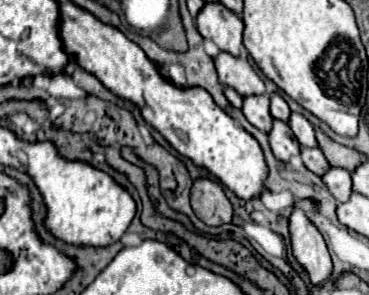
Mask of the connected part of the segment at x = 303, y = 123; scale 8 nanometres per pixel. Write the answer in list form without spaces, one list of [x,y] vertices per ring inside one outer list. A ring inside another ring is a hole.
[[[292,113],[288,125],[290,125],[290,129],[294,131],[296,139],[298,139],[304,147],[318,147],[318,145],[316,145],[314,127],[312,127],[312,123],[310,123],[306,117],[302,117],[302,115],[298,115],[298,113]]]

